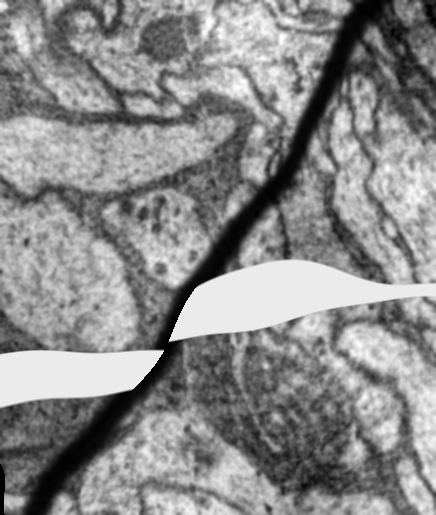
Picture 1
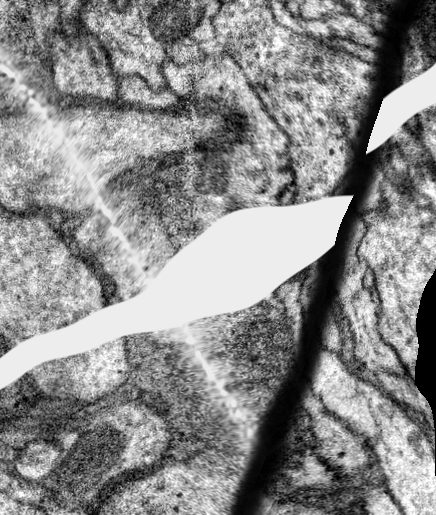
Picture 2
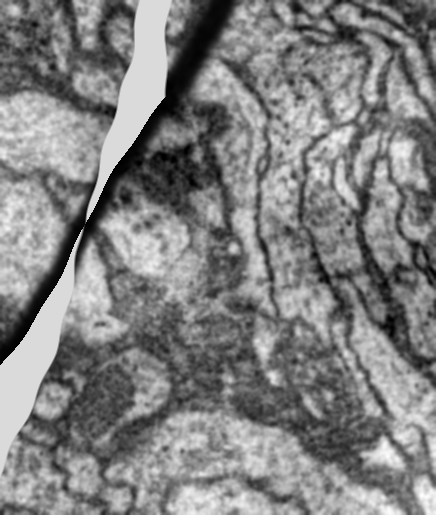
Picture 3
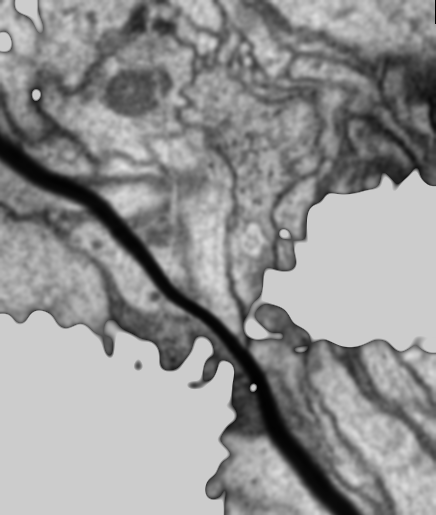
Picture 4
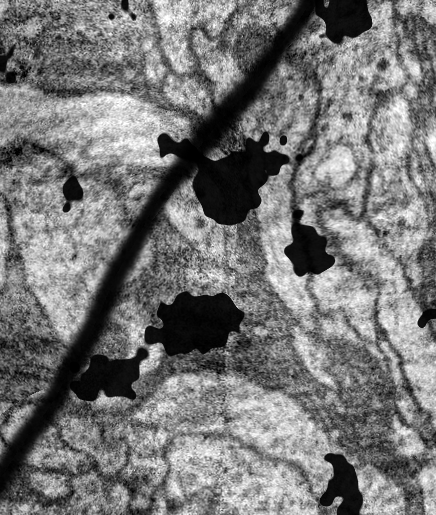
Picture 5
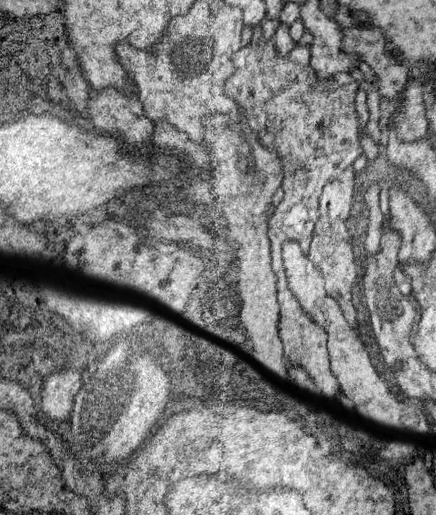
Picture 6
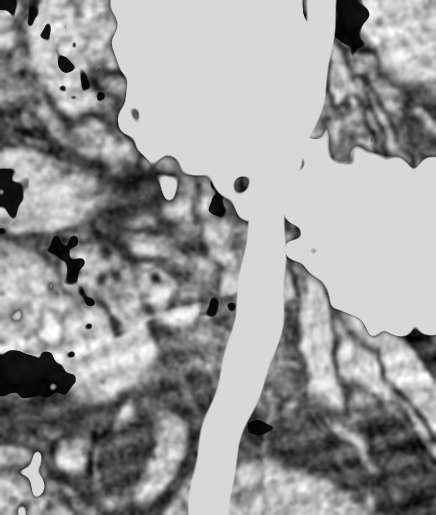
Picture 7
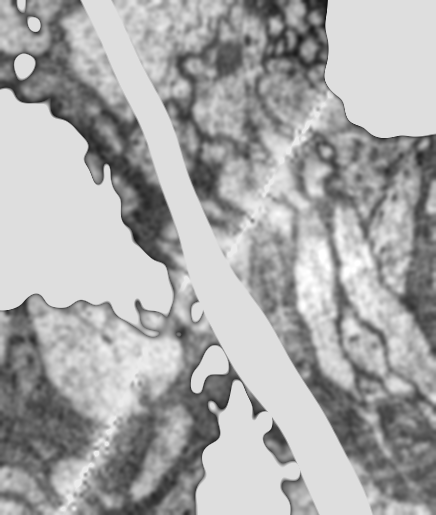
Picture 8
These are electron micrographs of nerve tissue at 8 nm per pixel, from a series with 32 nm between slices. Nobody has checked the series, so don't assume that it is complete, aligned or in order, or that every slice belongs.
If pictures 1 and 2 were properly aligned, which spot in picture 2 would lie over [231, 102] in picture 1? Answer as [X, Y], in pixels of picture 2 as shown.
[224, 97]

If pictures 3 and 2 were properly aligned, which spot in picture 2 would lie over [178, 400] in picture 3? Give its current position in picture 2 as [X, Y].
[172, 457]

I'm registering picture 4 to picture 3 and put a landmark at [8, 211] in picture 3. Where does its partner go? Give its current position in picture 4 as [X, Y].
[13, 243]

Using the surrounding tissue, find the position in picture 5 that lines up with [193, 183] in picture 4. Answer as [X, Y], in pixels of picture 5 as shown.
[264, 99]

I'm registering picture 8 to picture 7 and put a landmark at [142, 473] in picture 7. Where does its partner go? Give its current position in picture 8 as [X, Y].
[138, 465]

